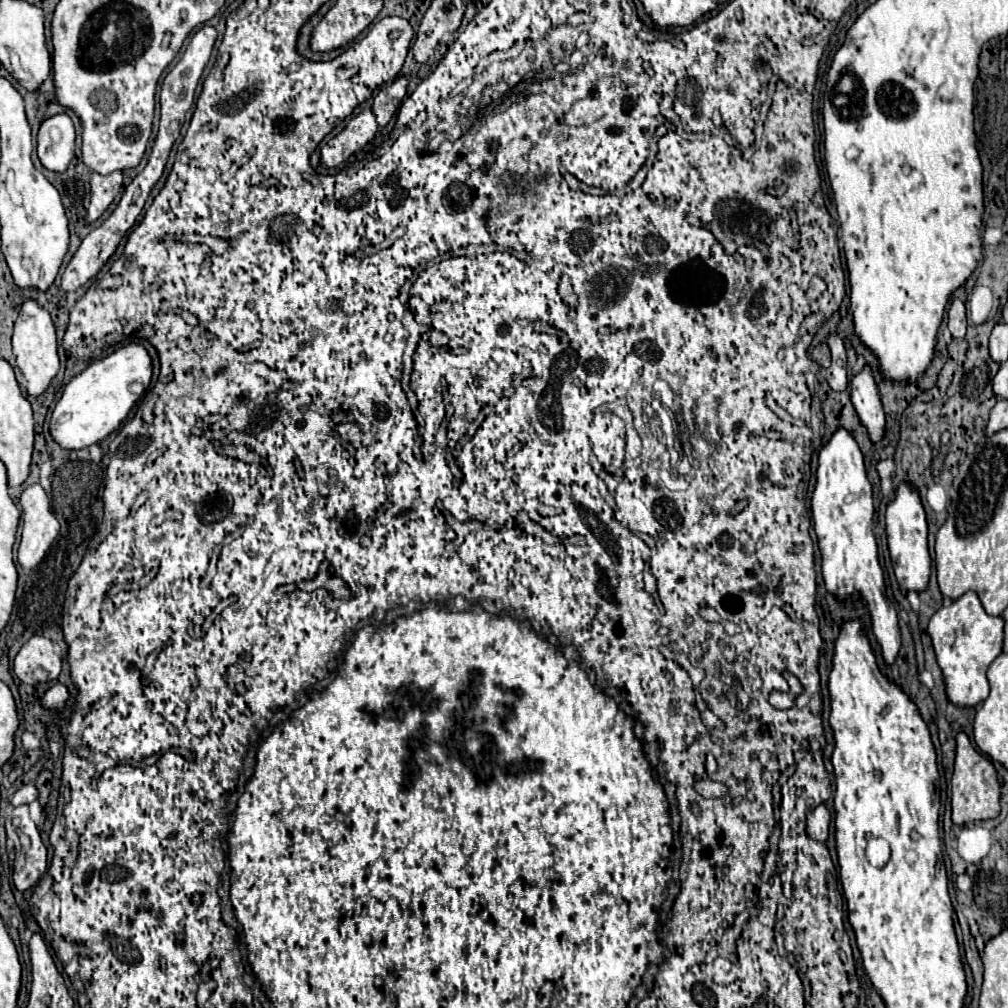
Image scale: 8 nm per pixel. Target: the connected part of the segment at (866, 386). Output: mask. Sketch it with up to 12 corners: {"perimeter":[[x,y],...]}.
{"perimeter":[[871,365],[849,391],[871,441],[883,437],[885,415]]}

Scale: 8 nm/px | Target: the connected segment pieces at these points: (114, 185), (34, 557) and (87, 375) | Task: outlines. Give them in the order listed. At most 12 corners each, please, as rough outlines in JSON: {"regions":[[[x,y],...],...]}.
{"regions":[[[121,171],[93,173],[85,225],[95,223],[123,185]],[[41,485],[21,495],[23,535],[17,561],[35,569],[59,537]],[[129,343],[89,363],[51,415],[63,449],[115,431],[151,383],[151,357]]]}

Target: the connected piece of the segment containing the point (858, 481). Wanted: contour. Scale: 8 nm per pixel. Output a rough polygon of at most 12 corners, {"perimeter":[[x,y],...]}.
{"perimeter":[[853,433],[819,451],[811,497],[827,589],[859,593],[893,663],[901,639]]}

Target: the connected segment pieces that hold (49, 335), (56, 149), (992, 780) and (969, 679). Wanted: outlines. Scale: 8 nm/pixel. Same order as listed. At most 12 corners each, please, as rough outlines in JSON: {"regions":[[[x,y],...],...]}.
{"regions":[[[25,301],[13,355],[39,397],[59,371],[49,313]],[[69,115],[45,119],[37,155],[45,169],[65,171],[75,157]],[[957,735],[953,823],[993,819],[1001,785],[989,759]],[[975,593],[929,621],[945,695],[977,707],[1003,647],[1003,619]]]}

